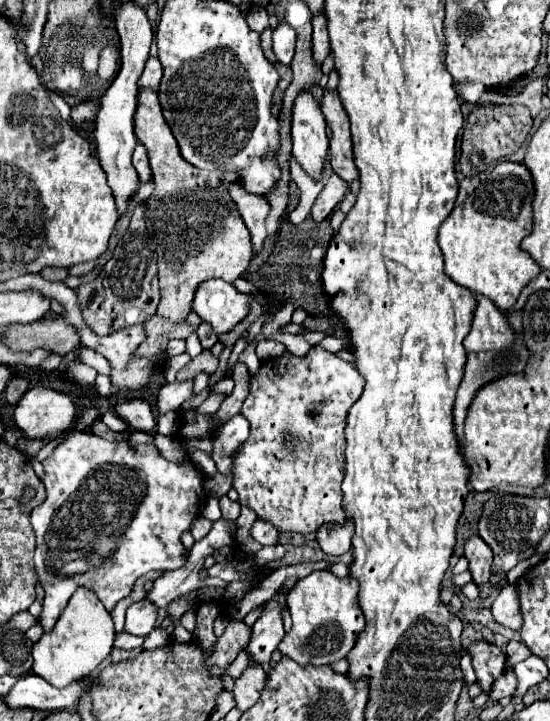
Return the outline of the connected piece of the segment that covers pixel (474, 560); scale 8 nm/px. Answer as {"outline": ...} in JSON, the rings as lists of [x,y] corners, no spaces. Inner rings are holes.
{"outline":[[[472,534],[466,544],[464,544],[464,556],[470,562],[470,572],[474,582],[480,586],[480,596],[488,596],[490,594],[490,574],[492,574],[492,552],[490,546],[478,536]]]}

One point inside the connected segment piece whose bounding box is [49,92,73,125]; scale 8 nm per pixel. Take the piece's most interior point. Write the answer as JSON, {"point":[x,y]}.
{"point":[64,109]}

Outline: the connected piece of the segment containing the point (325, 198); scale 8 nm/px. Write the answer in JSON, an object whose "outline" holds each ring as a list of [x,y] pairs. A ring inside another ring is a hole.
{"outline":[[[332,174],[332,176],[328,178],[326,186],[322,188],[322,192],[318,194],[318,198],[314,200],[312,218],[314,218],[316,222],[322,222],[322,220],[342,202],[346,190],[348,190],[348,184],[346,184],[340,176]]]}

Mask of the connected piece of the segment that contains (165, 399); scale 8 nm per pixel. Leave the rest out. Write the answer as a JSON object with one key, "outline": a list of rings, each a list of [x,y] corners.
{"outline":[[[194,380],[164,384],[158,392],[158,412],[178,410],[194,394]]]}

